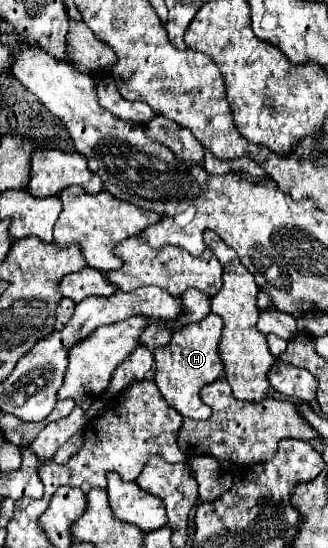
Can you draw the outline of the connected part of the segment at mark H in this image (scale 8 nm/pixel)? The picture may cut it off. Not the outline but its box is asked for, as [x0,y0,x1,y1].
[154,314,224,420]

